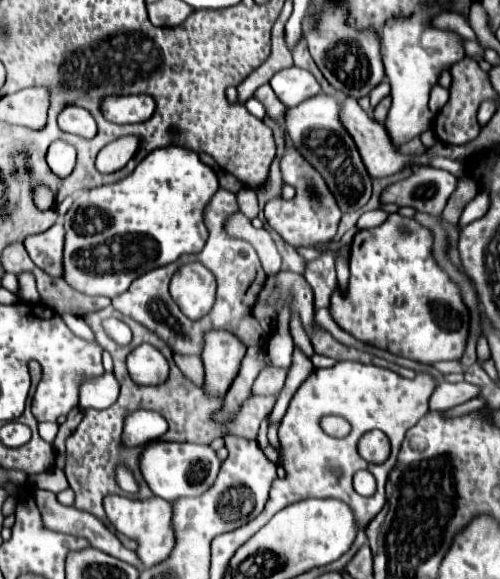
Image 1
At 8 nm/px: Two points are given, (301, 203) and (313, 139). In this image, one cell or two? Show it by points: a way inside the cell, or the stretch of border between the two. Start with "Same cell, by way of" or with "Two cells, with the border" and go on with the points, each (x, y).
Two cells, with the border (287, 139), (290, 139), (291, 143), (304, 155), (304, 158), (322, 174), (327, 187), (330, 187), (330, 190), (334, 193), (343, 213)

